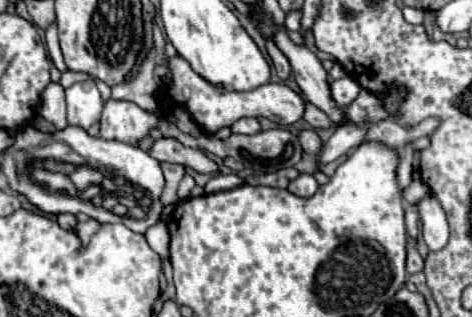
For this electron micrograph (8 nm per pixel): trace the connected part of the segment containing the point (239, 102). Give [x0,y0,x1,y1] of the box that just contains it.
[160,56,306,134]

